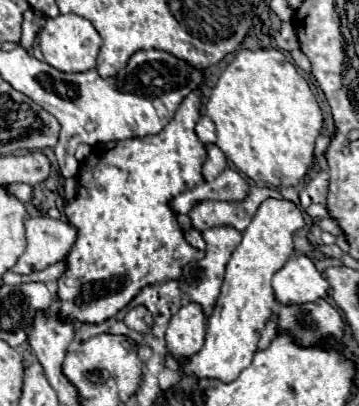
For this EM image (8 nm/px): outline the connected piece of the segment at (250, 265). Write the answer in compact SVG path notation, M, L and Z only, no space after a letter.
M269 198L259 206L251 224L243 232L241 244L235 248L227 264L221 294L209 316L205 346L197 354L179 362L183 376L193 376L199 380L217 378L229 384L241 374L241 370L251 364L259 334L265 328L265 322L269 320L271 308L275 304L271 278L293 254L293 232L303 224L305 220L301 210L289 200Z

